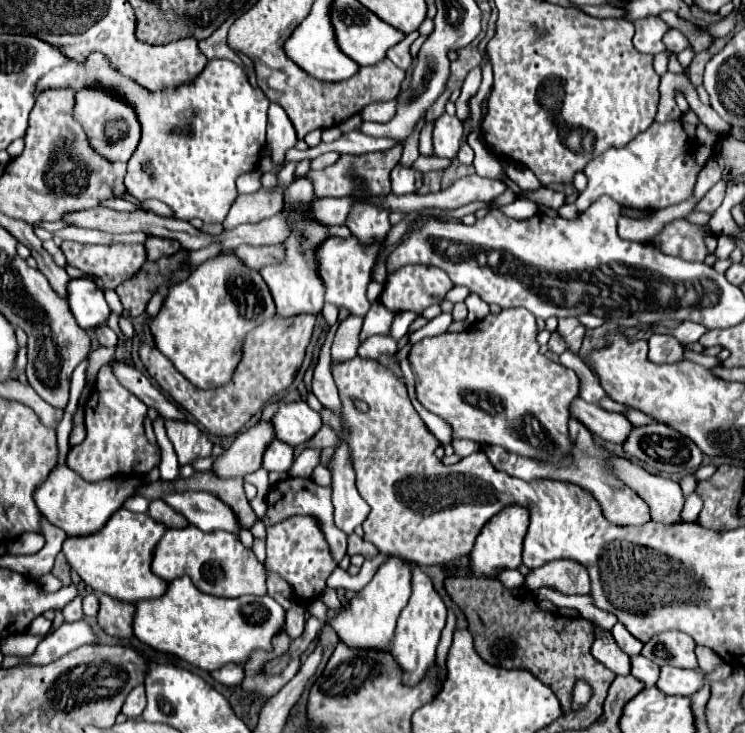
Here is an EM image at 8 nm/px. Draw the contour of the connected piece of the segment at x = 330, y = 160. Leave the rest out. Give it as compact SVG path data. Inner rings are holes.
M328 152L328 154L318 156L318 158L314 158L314 160L310 162L310 172L312 172L312 170L322 170L322 168L326 168L326 166L334 164L338 158L340 158L338 152Z

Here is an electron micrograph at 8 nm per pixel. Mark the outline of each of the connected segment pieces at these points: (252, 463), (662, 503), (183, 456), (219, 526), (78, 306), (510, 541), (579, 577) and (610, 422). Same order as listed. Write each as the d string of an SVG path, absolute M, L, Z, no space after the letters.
M256 422L246 432L238 434L232 446L214 460L212 474L218 478L244 478L250 472L260 468L262 450L266 450L266 442L274 440L274 430L270 430L270 422Z
M612 456L612 466L616 470L616 474L628 484L632 486L640 498L650 506L650 514L654 522L660 524L678 524L682 522L682 506L684 506L684 494L680 484L648 474L644 468Z
M166 422L166 434L178 454L180 466L212 454L212 442L190 422Z
M174 490L164 494L162 500L174 512L182 514L192 526L200 528L202 532L212 532L212 530L236 532L238 530L238 518L234 518L234 512L224 502L218 502L218 498L206 492Z
M90 278L70 280L66 286L66 292L68 292L70 310L80 328L96 326L108 320L110 316L108 302L104 300L104 294L94 286Z
M506 506L502 512L494 514L490 522L484 524L470 552L470 566L474 576L492 576L504 568L518 568L522 564L522 540L528 532L530 512L522 506Z
M554 560L550 564L544 564L542 568L531 570L525 576L525 588L526 582L530 582L530 590L546 586L562 594L590 594L588 572L574 560Z
M574 398L568 410L574 420L582 422L594 436L606 442L622 444L626 440L626 432L632 430L632 424L622 414L602 410L600 406L588 404L582 398Z

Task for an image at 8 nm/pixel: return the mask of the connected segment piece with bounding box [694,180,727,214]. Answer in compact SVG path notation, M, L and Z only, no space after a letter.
M723 180L717 182L696 205L694 211L700 210L702 212L708 212L708 214L713 214L722 203L726 188L727 183Z

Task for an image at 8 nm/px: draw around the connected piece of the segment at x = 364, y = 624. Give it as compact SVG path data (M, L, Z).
M390 558L386 560L372 582L360 590L356 596L350 598L348 606L342 608L336 618L330 622L336 630L340 642L344 642L348 648L356 650L388 650L394 640L394 628L396 620L402 612L402 608L408 604L410 596L410 566L402 558Z

